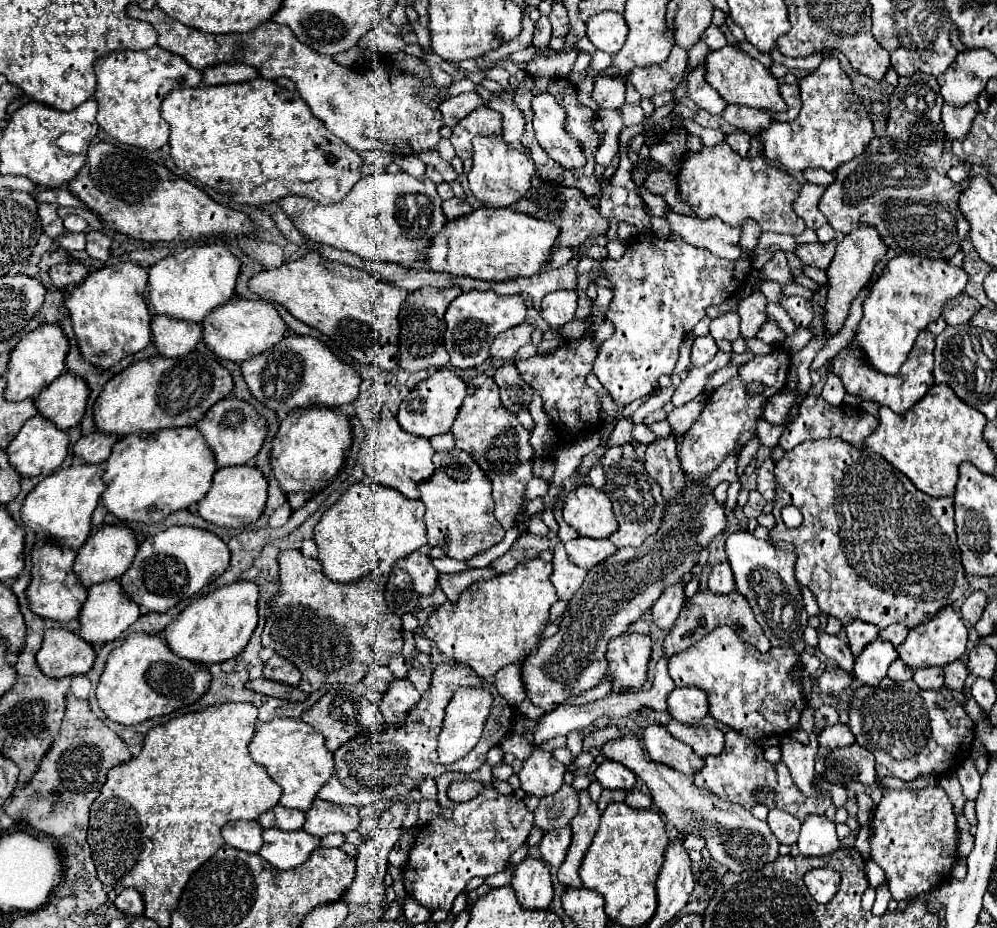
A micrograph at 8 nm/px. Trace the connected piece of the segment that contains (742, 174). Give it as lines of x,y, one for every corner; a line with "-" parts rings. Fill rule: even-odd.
757,136
751,140
747,158
737,156
727,142
719,142
715,146
703,146
699,152
687,152
675,166
679,196
697,216
717,216
731,226
741,226
745,218
753,218
765,232
791,236
805,232
805,222
791,208
801,184
795,176
761,156
761,140

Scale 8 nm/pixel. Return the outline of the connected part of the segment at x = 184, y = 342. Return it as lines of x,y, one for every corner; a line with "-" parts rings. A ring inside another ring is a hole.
155,316
151,322
151,338
159,356
179,358
195,350
201,340
201,326
185,320
169,320
169,316

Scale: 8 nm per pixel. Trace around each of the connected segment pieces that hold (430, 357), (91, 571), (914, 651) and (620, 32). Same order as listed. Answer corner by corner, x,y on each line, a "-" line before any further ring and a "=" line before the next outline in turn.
459,286
451,288
419,288
407,296
403,302
401,314
399,314
399,368
405,372
421,372
429,368
441,368
449,364
449,356
443,346
443,332
445,332
445,322
443,314
447,306
461,294
=
103,526
79,550
79,554
75,558
75,564
73,564
73,572
83,574
83,576
77,576
77,580
85,588
93,586
93,584
99,584
99,582
115,580
131,566
131,562
135,558
135,552
137,552
137,540
127,526
=
945,606
933,620
919,624
917,628
911,628
907,638
897,646
899,658
913,670
921,668
921,664
923,666
945,666
953,660
959,660
965,654
965,650
967,650
967,628
961,616
951,606
=
613,10
599,12
587,20
587,38
597,50
613,54
621,50
627,40
627,24
623,16

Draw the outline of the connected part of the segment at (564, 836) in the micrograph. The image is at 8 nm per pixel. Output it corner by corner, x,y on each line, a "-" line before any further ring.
563,826
557,830
549,830
545,832
543,840
539,842
539,850
541,850
541,858
549,864
559,868
567,856
567,850
571,846
571,828

